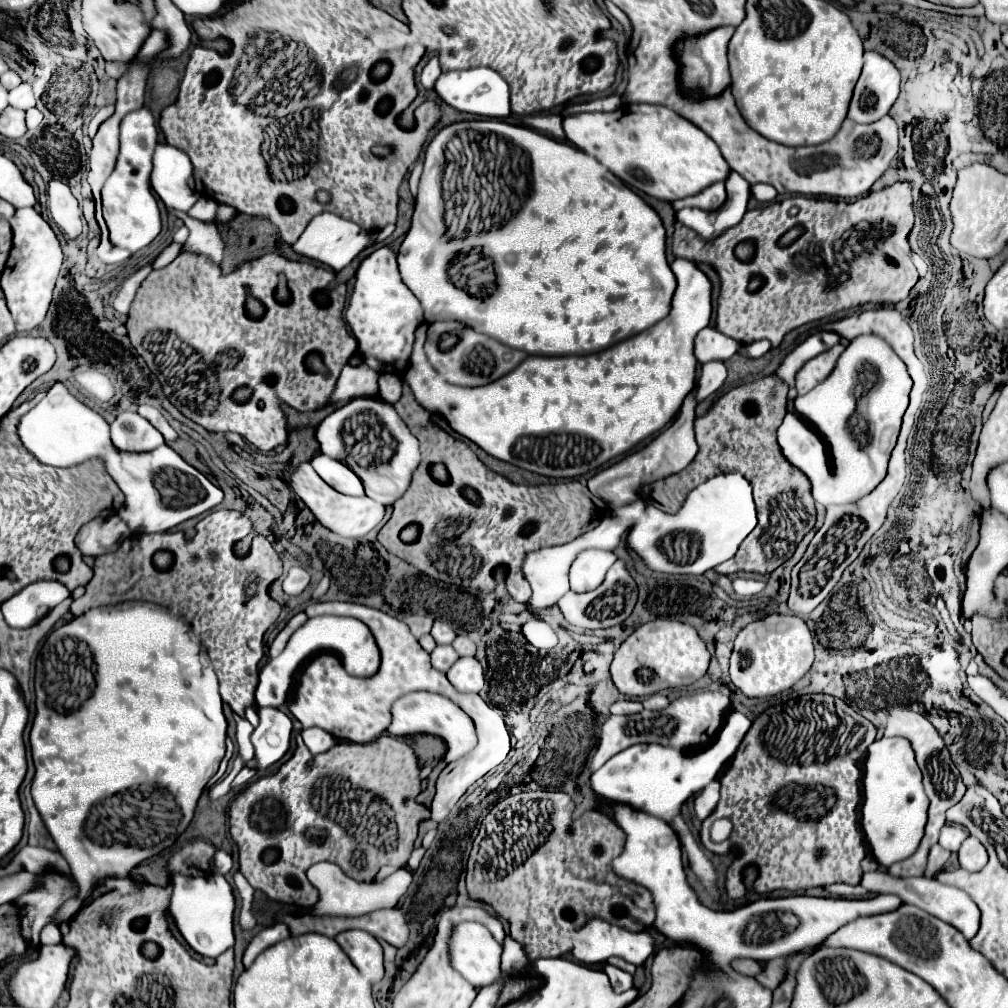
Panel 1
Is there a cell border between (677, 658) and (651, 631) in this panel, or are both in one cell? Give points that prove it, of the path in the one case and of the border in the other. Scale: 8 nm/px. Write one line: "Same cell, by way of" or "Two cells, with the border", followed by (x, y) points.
Same cell, by way of (664, 642)

